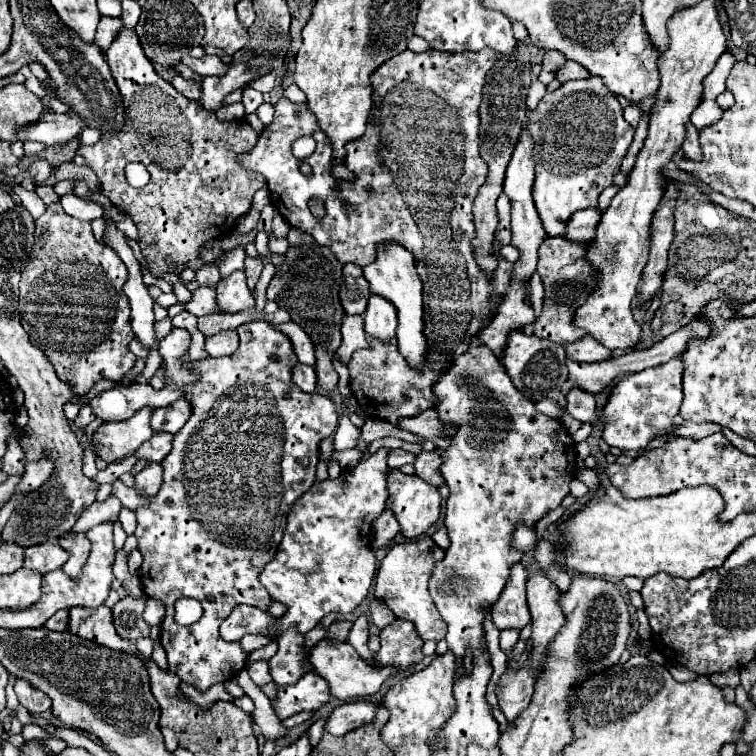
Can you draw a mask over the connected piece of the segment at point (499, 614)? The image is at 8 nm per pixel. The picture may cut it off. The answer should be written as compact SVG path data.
M514 564L510 568L506 588L492 606L492 620L498 630L504 628L520 630L530 622L532 616L526 604L526 582L528 582L528 570L522 564Z

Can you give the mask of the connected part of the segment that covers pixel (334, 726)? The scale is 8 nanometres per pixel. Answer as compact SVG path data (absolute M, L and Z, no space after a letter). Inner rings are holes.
M370 700L346 702L332 710L332 714L324 724L324 730L334 736L344 736L354 728L368 724L374 718L374 712L376 712L376 704L372 704Z

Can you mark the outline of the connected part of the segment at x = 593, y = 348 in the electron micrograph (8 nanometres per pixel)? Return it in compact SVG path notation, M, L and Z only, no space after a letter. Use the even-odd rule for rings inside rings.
M590 334L578 342L564 344L566 356L574 362L602 362L610 358L610 350L604 348L600 342L596 342Z

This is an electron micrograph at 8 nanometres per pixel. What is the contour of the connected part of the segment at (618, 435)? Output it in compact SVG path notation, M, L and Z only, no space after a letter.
M674 358L668 364L646 368L620 380L604 408L604 428L602 428L604 442L620 450L640 450L654 436L668 430L684 398L682 372L684 372L682 358Z

